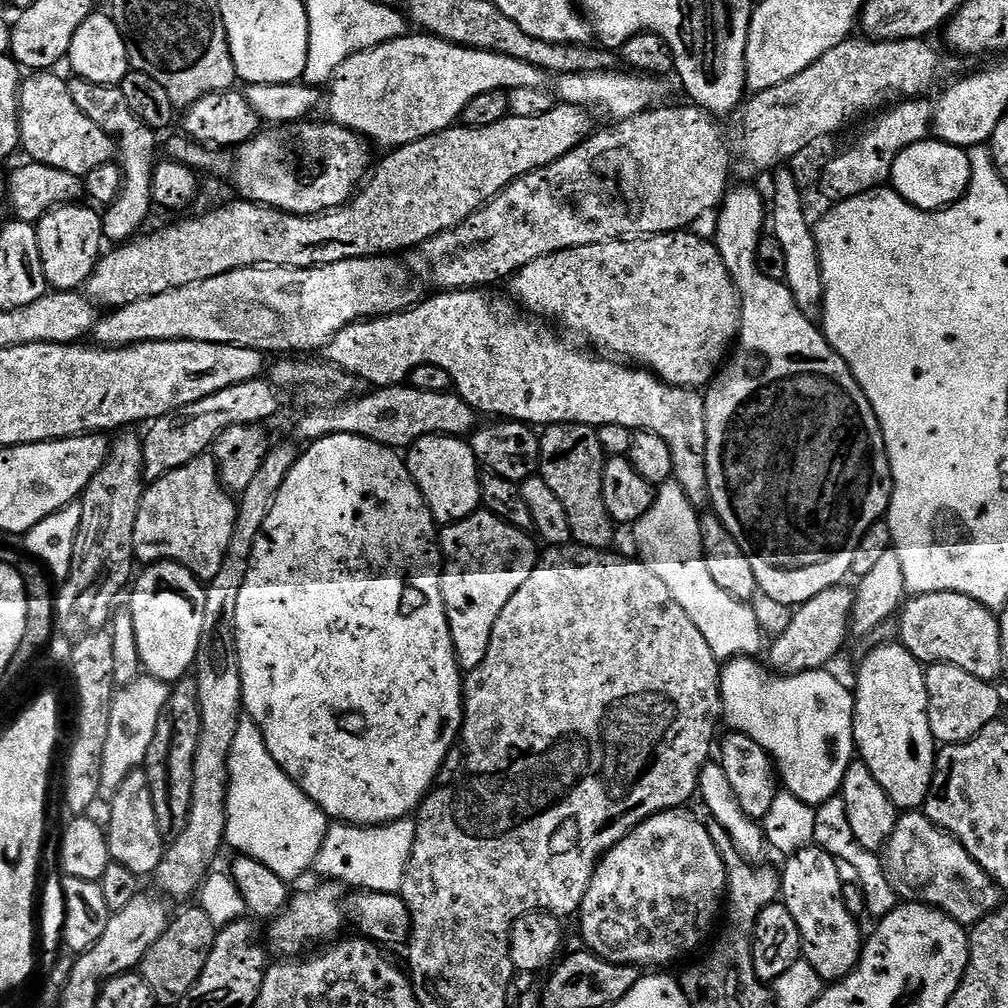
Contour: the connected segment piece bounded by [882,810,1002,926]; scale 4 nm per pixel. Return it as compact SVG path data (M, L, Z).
M908 810L897 819L894 832L890 834L887 844L882 849L882 859L885 874L901 901L930 904L962 925L977 924L982 918L995 912L1002 903L1000 889L984 873L982 866L978 866L978 862L974 862L974 858L966 854L966 850L951 834L931 824L924 817L923 811Z

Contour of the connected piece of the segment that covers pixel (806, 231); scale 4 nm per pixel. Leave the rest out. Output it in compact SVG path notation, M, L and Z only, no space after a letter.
M784 166L775 173L772 180L772 200L770 196L770 232L782 242L782 250L786 253L786 274L784 283L788 285L790 294L794 294L794 302L798 302L798 310L806 314L806 318L819 321L824 315L824 279L820 255L816 245L816 233L813 221L808 221L808 212L804 209L804 196L800 193L800 184L796 176Z

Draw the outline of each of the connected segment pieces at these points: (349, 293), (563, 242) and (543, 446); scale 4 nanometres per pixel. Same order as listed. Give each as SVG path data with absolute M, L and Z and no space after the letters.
M392 254L383 256L359 256L342 262L321 264L318 268L287 268L277 264L256 264L252 268L235 268L226 274L218 274L214 278L206 278L202 282L194 282L190 286L171 288L166 294L154 294L150 298L142 298L138 302L130 302L124 308L113 308L107 314L101 315L94 329L95 343L105 348L124 348L128 344L142 342L162 342L163 340L193 340L194 342L214 342L215 344L239 344L241 348L254 348L265 354L312 354L323 349L332 340L334 334L341 332L347 324L355 324L357 320L370 320L373 316L387 316L393 312L403 312L421 299L422 293L411 284L412 280L402 261L396 261Z
M661 106L658 108L651 108L648 112L643 112L642 114L638 114L634 118L626 118L625 120L617 120L615 122L609 123L607 126L609 128L604 128L601 130L593 131L592 135L588 137L587 140L578 145L574 150L570 150L570 154L566 154L562 158L558 158L551 164L550 166L546 166L545 168L539 168L538 170L534 170L530 174L526 174L525 176L520 176L514 181L510 186L506 186L503 190L492 199L488 204L484 205L483 208L480 208L477 212L473 214L470 218L466 218L457 228L451 228L450 230L446 230L442 234L438 234L437 236L433 236L431 240L428 241L427 244L423 245L422 252L424 252L424 260L428 263L428 272L432 275L432 280L437 285L435 286L440 290L459 290L461 288L478 288L483 289L485 286L492 286L488 284L496 284L499 280L507 281L509 278L516 275L517 272L520 271L522 266L526 266L530 262L534 262L538 258L542 258L543 256L549 256L550 254L554 254L555 252L561 252L562 250L570 250L571 248L577 248L578 246L590 246L591 244L601 244L602 242L610 242L611 240L635 240L641 236L657 236L658 234L666 234L667 232L682 232L693 227L692 223L695 220L700 220L703 218L707 212L715 213L717 209L719 209L720 205L724 203L724 197L728 195L730 191L730 183L728 184L728 179L732 176L732 148L728 145L728 136L724 133L724 128L719 119L713 116L712 113L704 111L703 108L699 106L687 106L688 108L668 108L669 106Z
M553 424L539 433L540 466L538 474L554 490L570 518L570 534L575 543L584 548L611 549L617 525L606 510L606 498L602 496L602 474L605 455L598 431L590 424Z

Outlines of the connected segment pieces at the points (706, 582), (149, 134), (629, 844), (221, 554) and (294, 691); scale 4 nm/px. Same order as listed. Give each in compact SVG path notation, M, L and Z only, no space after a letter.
M675 478L656 488L656 497L650 510L646 510L646 514L642 514L642 518L636 521L634 531L636 531L636 544L640 547L639 559L650 570L654 570L654 574L658 574L658 578L662 578L662 582L666 582L670 594L674 594L674 602L678 602L678 606L682 606L682 610L686 610L686 614L690 614L690 622L694 622L694 626L698 626L698 631L702 633L702 638L706 638L706 643L717 660L727 662L737 658L755 657L760 643L764 640L760 628L768 635L768 638L775 638L782 634L782 630L786 630L786 626L790 626L793 609L789 605L774 602L774 598L763 594L757 595L751 603L739 600L726 594L726 590L722 590L722 586L718 586L718 582L714 582L714 578L710 578L710 570L706 570L702 550L697 505L692 504L690 498L686 498L686 490L682 490L682 486Z
M72 78L68 80L70 98L78 102L78 110L86 114L111 140L116 142L118 163L122 173L120 193L114 203L103 209L102 219L104 222L104 240L116 240L112 242L129 241L136 233L138 226L148 216L148 211L154 208L152 203L152 170L158 163L156 157L157 129L146 126L134 110L130 110L126 98L122 98L122 90L111 84L95 84L89 80Z
M671 808L668 812L656 812L650 818L646 818L633 832L626 834L622 842L608 851L599 864L596 866L596 873L586 890L586 898L582 898L582 906L578 913L580 920L580 936L584 939L583 947L592 952L595 956L601 956L606 962L615 964L630 964L633 968L641 970L664 970L667 964L672 964L675 960L680 960L683 956L688 956L708 935L712 932L712 927L716 924L716 919L721 919L722 905L725 903L728 894L728 871L724 865L722 854L718 846L714 846L714 838L710 838L707 823L699 820L694 813L688 812L684 808Z
M205 454L194 458L190 462L186 462L186 466L178 466L178 470L170 470L170 474L166 474L160 480L153 480L144 489L144 497L138 506L138 518L134 522L134 550L136 551L136 560L141 565L158 564L161 560L173 560L176 564L181 564L186 570L190 570L196 575L197 580L207 582L214 578L214 574L218 574L218 569L222 566L222 558L226 558L226 546L230 546L230 538L234 535L234 522L236 521L236 510L238 504L234 499L233 493L224 487L224 483L220 480L220 475L216 469L216 460L211 454Z
M334 434L321 440L311 441L308 448L299 453L296 464L286 474L286 482L278 490L274 502L270 506L270 514L266 514L266 522L262 522L262 530L254 542L254 550L250 558L250 566L246 570L246 582L242 582L242 590L238 594L238 614L236 615L236 653L238 654L238 666L242 674L242 698L244 699L243 711L247 719L258 726L262 738L266 742L266 750L278 762L278 766L291 780L316 803L324 815L336 822L345 824L389 824L395 820L403 820L411 817L424 802L424 797L433 791L436 777L446 762L446 754L457 743L464 727L464 680L462 669L456 661L454 642L450 638L450 622L446 618L446 606L442 602L442 586L440 585L440 573L442 571L442 553L438 543L438 525L432 518L432 512L426 506L418 486L412 481L412 475L408 472L407 463L402 459L399 451L386 448L384 445L367 440L361 436L350 434Z

